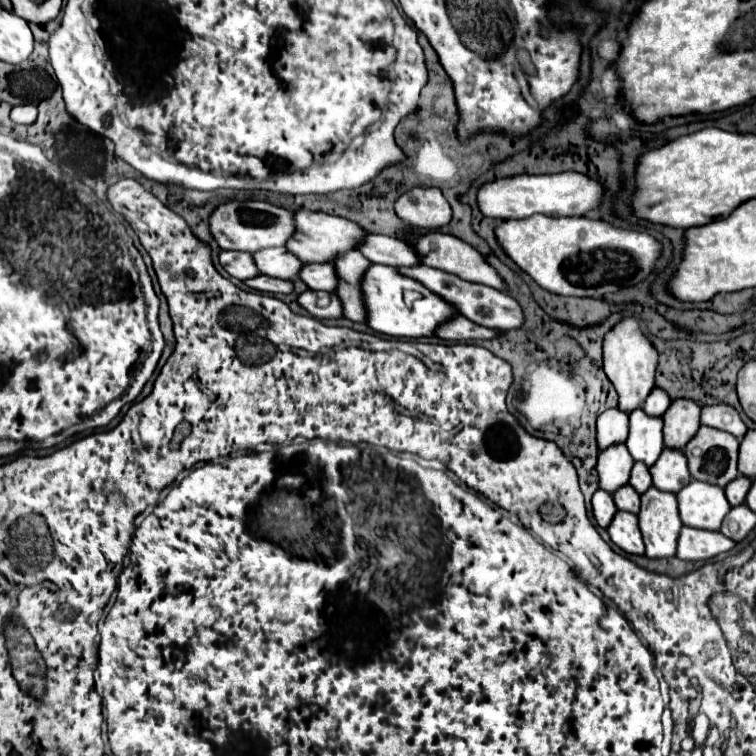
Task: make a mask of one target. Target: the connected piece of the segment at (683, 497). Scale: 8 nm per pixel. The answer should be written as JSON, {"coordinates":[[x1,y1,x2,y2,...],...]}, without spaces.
{"coordinates":[[692,480,678,494,678,512,684,526,698,530,718,530,724,516,730,512,730,504,720,486]]}

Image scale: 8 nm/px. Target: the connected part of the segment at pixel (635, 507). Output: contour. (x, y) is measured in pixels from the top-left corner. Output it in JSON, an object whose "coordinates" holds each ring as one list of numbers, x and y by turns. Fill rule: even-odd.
{"coordinates":[[626,484,626,486,622,486,622,488,614,494,614,504,616,504,616,508,622,510,622,512,638,514,638,510,640,510,640,496,636,494,636,490,634,490,630,484]]}

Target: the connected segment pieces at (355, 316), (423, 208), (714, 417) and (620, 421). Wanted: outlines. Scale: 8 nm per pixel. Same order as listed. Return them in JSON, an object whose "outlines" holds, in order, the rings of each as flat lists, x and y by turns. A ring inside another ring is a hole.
{"outlines":[[[352,250,344,252,344,256,340,256,340,260,336,260,336,264,332,266,336,266,336,280,338,280,334,294,344,304,344,318,352,322,364,322,366,310,360,292,360,280,370,262,358,250]],[[416,186,398,198,396,214,406,226,432,230,450,222,452,208,438,188]],[[726,404,704,406,702,408,702,424,708,428,728,432,728,434,736,436,738,440,742,440,746,434,746,426,740,420,740,414,734,408,728,408]],[[608,408,598,416,596,424,596,444,598,452,614,444,622,444,628,438,628,414,618,408]]]}

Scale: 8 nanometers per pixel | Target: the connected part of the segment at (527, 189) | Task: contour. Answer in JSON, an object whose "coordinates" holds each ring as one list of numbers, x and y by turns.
{"coordinates":[[562,172,562,174,546,174,546,176,520,174,520,176,486,182,478,188,476,200,478,200,478,210,484,216,496,220,508,220,508,218,528,218,532,214,586,216,588,212,598,208,602,196,604,196,604,188,598,180,578,172]]}

